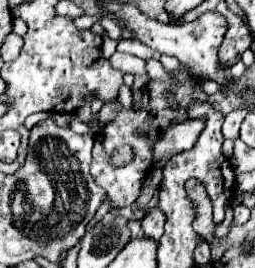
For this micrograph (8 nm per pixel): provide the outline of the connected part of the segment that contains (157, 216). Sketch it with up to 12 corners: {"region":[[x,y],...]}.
{"region":[[150,210],[142,220],[146,238],[158,242],[164,232],[164,214]]}

